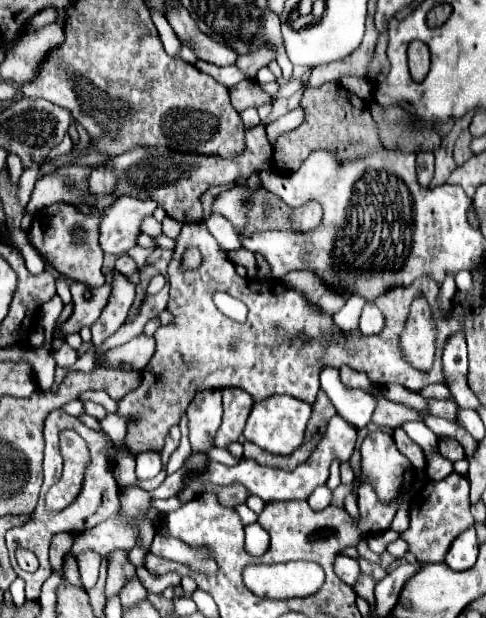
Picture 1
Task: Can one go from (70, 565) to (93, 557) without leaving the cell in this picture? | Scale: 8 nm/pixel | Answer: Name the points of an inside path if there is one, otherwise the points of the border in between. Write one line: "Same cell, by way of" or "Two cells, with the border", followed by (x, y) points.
Two cells, with the border (76, 557), (79, 572), (84, 584), (84, 589)

